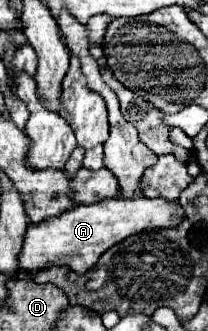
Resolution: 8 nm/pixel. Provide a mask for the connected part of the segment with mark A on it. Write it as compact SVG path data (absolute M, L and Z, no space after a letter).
M105 198L89 206L79 204L65 216L57 216L45 224L29 226L25 244L21 248L19 270L29 276L31 272L37 272L49 264L67 264L75 272L85 274L113 244L145 230L175 228L181 224L181 220L185 220L185 210L179 206L179 202L167 202L163 198Z

